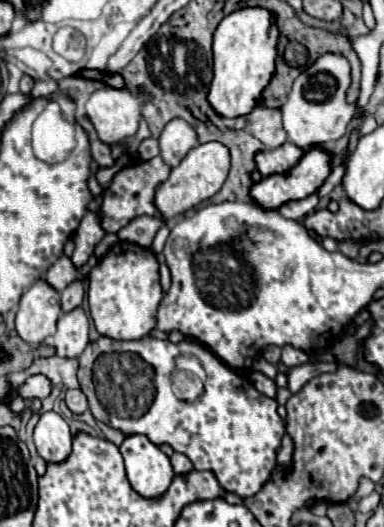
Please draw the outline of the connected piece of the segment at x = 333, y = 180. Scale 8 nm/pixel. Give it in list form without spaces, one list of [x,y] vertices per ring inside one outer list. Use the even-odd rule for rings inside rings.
[[[344,166],[332,168],[330,176],[328,176],[328,178],[326,178],[326,182],[320,186],[318,194],[320,194],[320,196],[326,196],[326,194],[330,194],[330,190],[332,190],[334,186],[338,186],[338,184],[340,184],[340,176],[344,176]]]

